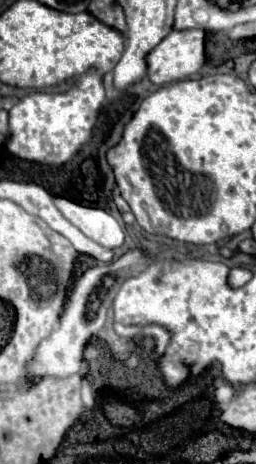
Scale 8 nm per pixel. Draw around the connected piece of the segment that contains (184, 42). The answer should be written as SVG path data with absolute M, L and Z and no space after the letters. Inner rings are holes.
M171 30L149 54L147 54L147 78L161 86L175 80L183 80L195 74L205 62L205 32L203 30Z

